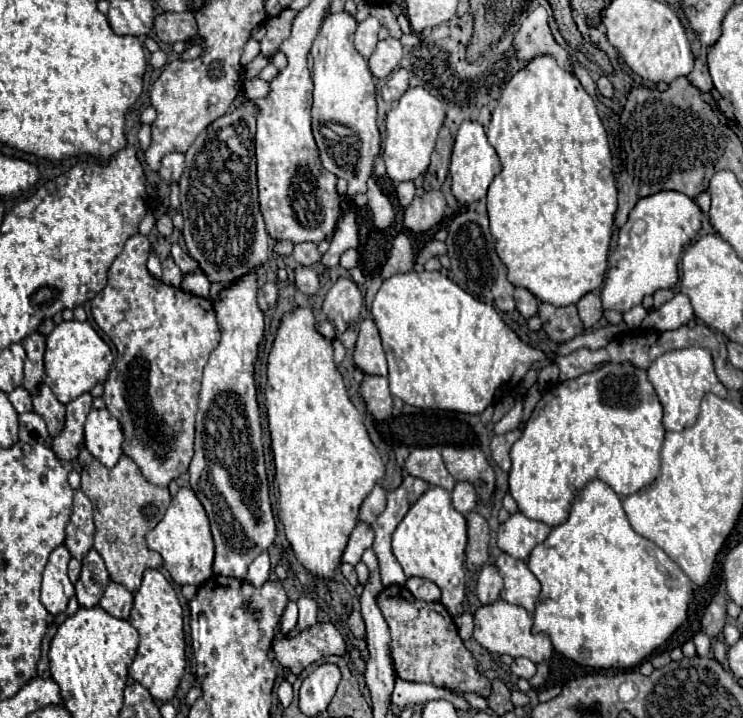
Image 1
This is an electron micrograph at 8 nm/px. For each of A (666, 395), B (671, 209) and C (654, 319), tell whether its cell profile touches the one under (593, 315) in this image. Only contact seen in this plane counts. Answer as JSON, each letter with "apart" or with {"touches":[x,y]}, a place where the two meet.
{"A":"apart","B":{"touches":[601,302]},"C":"apart"}

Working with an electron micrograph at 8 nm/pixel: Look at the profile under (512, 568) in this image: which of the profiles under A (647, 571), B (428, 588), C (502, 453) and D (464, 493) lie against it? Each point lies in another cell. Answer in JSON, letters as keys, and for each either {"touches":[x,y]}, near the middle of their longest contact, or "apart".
{"A":{"touches":[538,582]},"B":"apart","C":"apart","D":"apart"}

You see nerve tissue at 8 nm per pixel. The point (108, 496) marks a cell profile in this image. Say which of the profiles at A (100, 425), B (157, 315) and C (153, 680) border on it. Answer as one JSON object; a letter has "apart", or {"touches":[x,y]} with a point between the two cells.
{"A":{"touches":[99,460]},"B":{"touches":[142,472]},"C":{"touches":[142,576]}}

